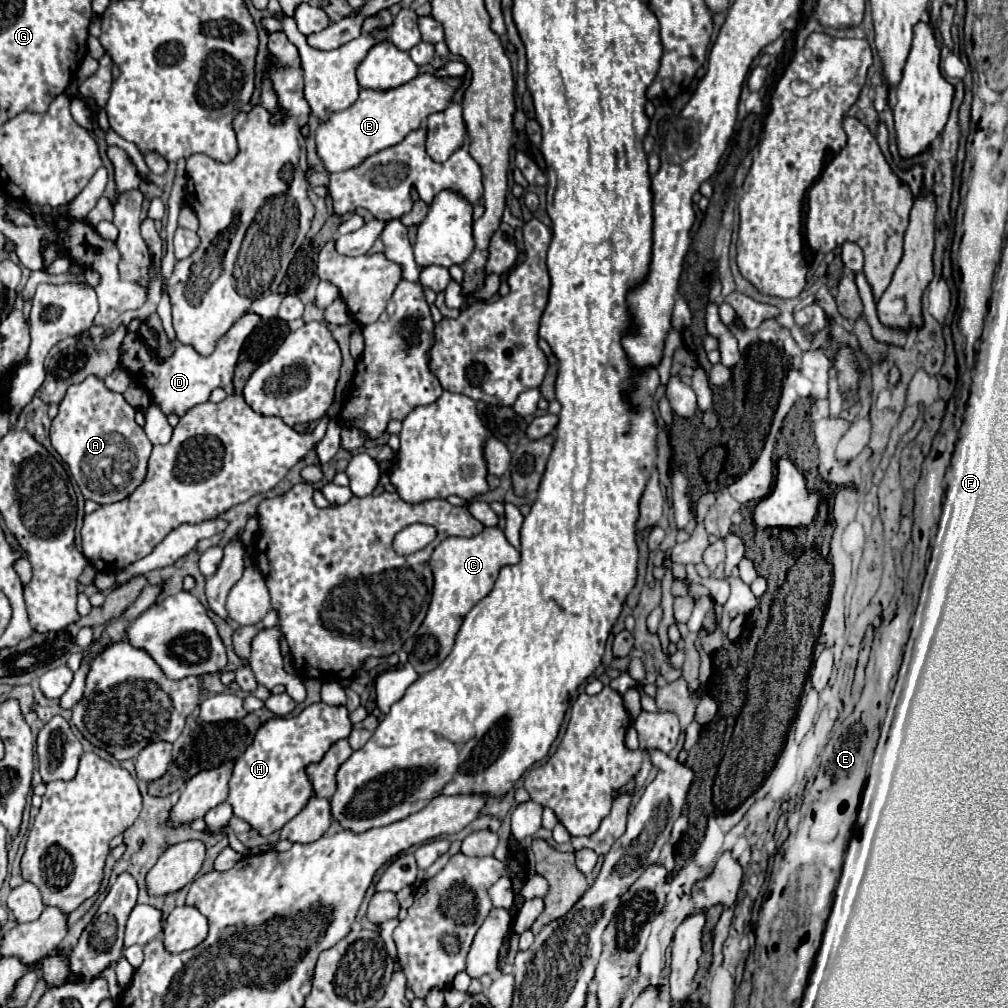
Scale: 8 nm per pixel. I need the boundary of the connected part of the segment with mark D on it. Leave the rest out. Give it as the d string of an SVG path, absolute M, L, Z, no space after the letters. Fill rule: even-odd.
M245 314L217 340L213 354L201 356L199 352L195 352L193 346L179 344L175 352L165 360L159 358L157 354L151 354L147 350L147 344L141 340L137 332L127 332L121 344L121 366L131 374L131 378L139 386L143 386L149 392L151 402L157 404L165 416L169 414L183 416L193 406L207 402L215 388L225 388L233 380L233 368L239 360L241 346L245 338L251 334L251 330L255 328L255 324L259 324L259 316Z

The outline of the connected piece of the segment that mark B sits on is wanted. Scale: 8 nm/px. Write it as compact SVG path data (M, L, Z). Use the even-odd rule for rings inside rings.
M419 74L411 82L387 92L361 90L359 98L347 110L333 112L325 122L319 122L315 144L321 164L329 174L345 172L357 168L367 156L399 144L411 130L423 126L429 114L447 108L459 84L461 78L439 80L433 74Z

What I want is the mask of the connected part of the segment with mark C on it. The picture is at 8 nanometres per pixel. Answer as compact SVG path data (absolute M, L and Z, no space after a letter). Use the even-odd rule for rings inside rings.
M485 528L473 538L447 538L433 550L429 560L435 578L431 604L415 638L405 642L409 662L419 674L433 670L449 656L465 614L491 592L499 570L507 562L519 562L519 552L507 542L501 528Z

